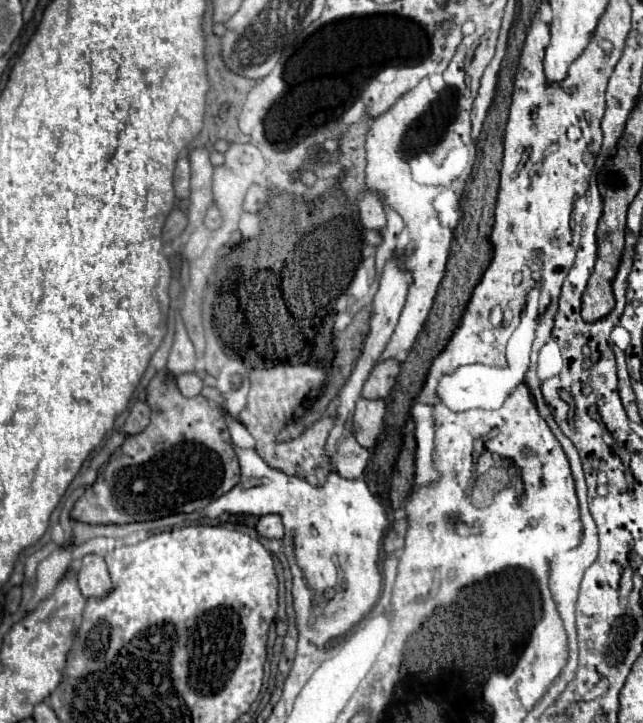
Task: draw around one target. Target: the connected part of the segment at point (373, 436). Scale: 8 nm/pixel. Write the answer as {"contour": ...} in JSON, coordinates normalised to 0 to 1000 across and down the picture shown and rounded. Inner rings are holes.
{"contour":[[[558,552],[552,566],[552,582],[549,582],[549,599],[561,618],[580,621],[586,615],[596,588],[599,588],[602,560],[596,552],[577,555],[577,552]]]}

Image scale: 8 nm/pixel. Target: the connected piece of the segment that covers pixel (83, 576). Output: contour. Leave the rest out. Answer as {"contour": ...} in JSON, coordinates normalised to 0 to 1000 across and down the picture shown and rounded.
{"contour":[[[132,768],[123,779],[123,815],[132,826],[163,826],[173,817],[173,798],[160,770]]]}

